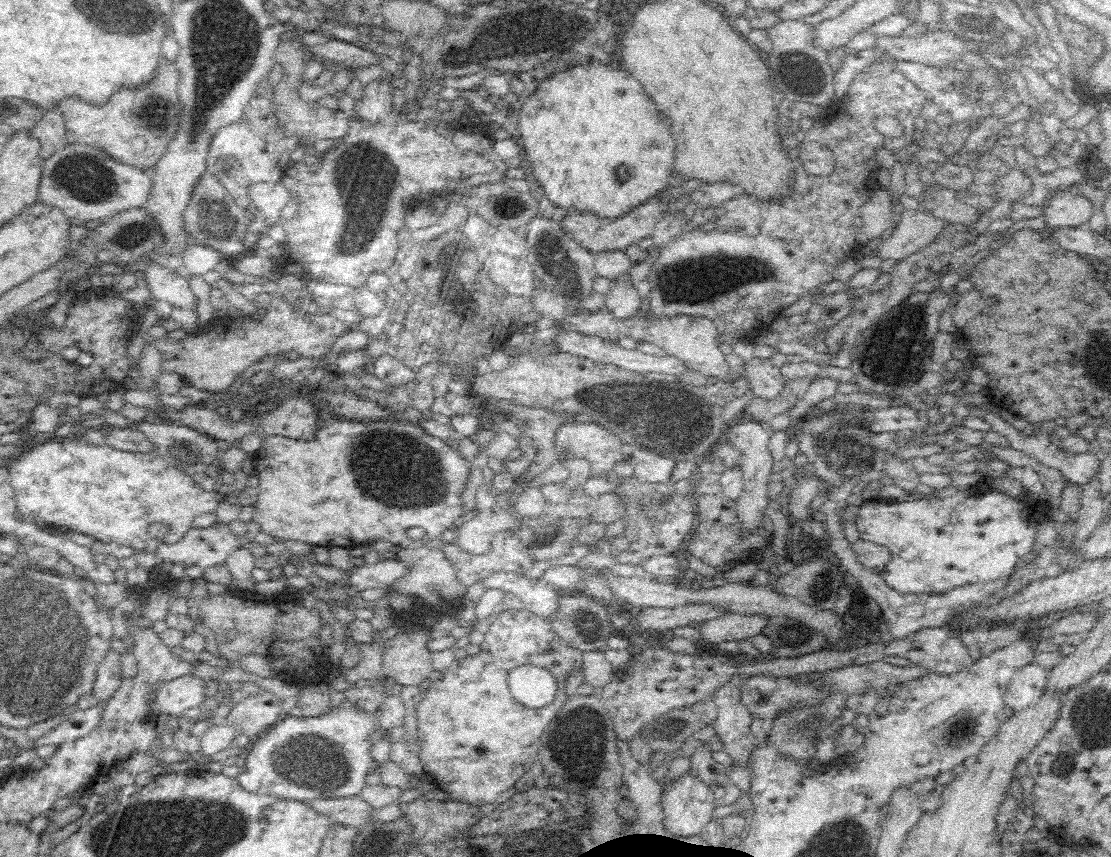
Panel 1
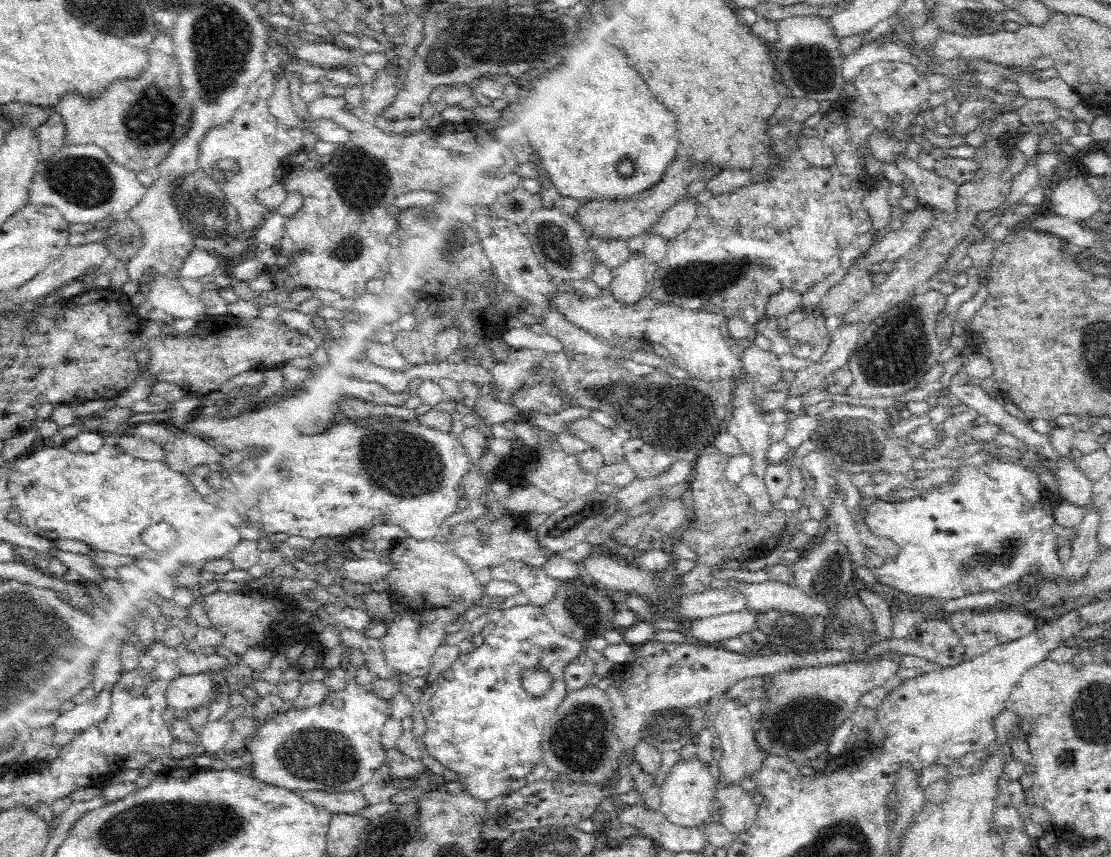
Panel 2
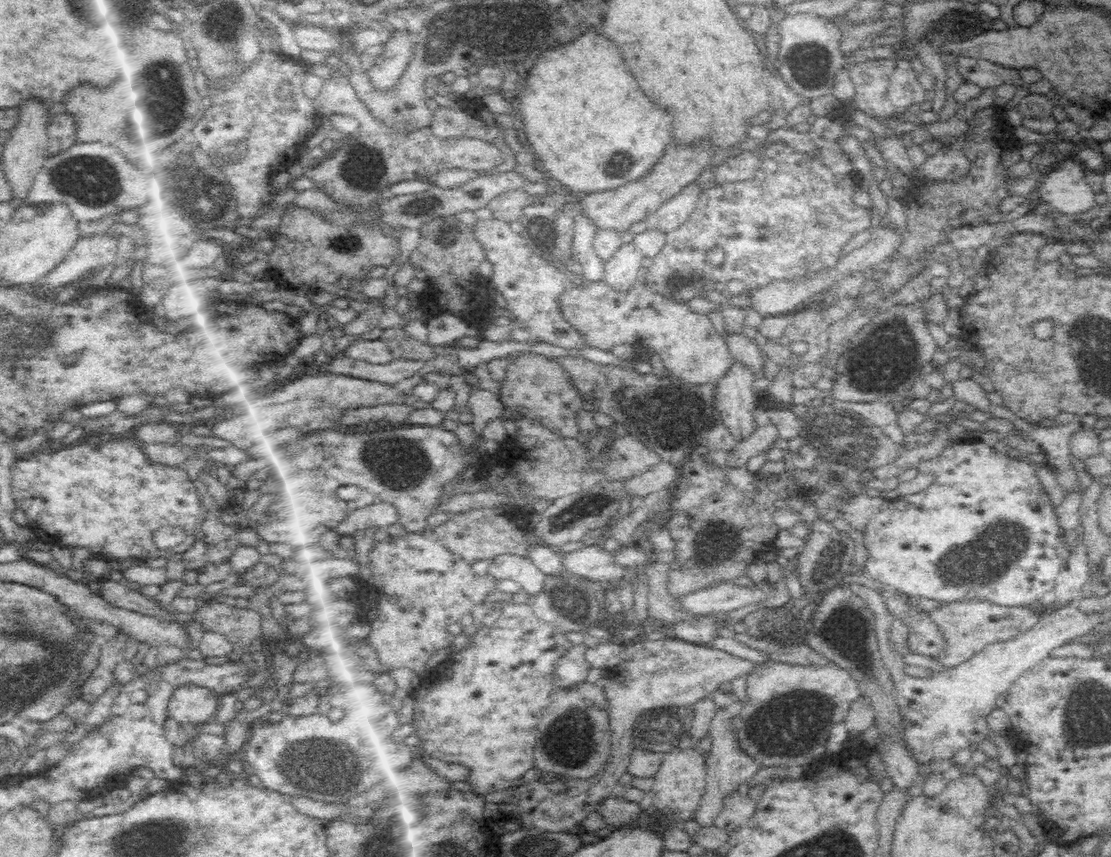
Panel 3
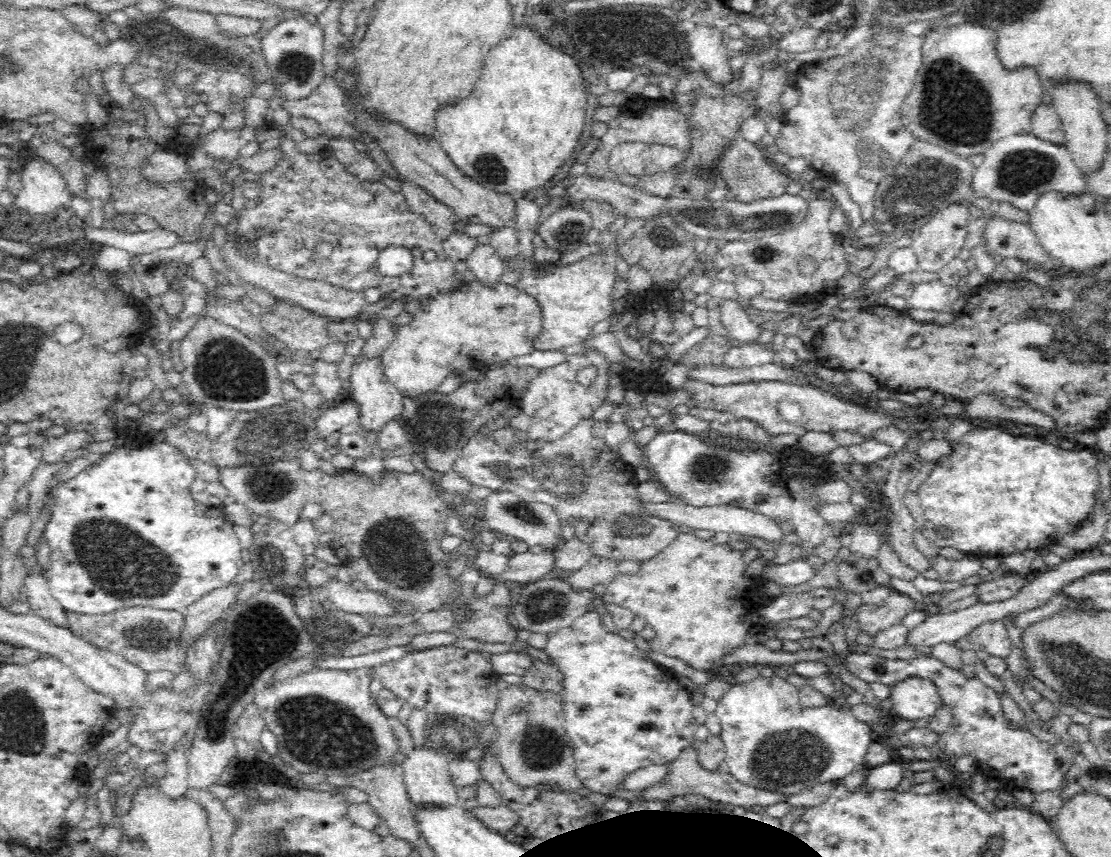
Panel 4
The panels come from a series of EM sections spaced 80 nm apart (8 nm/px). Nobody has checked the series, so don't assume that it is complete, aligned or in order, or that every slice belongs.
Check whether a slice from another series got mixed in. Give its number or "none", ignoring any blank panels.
none

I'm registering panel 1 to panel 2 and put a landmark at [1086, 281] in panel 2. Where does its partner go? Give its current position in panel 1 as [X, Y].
[1082, 286]

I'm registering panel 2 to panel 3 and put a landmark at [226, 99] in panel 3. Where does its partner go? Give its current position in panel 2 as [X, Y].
[224, 110]

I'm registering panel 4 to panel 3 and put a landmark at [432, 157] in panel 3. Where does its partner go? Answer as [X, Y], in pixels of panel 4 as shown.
[676, 163]

